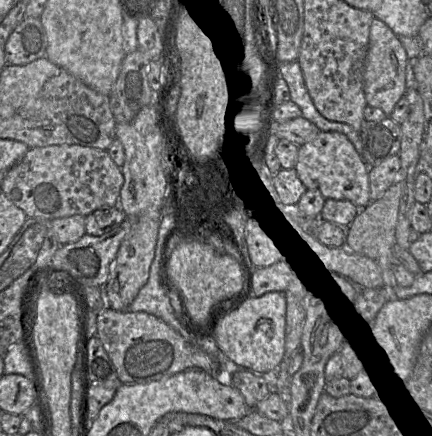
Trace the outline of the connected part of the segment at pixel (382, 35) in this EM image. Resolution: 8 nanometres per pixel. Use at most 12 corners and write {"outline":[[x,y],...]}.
{"outline":[[380,19],[363,66],[368,105],[390,116],[404,96],[408,57]]}

